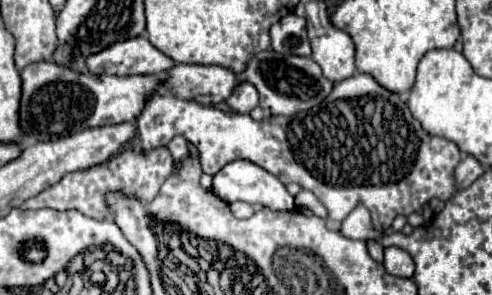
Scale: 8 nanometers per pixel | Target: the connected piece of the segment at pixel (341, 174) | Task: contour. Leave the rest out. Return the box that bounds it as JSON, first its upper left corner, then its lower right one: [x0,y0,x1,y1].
[137,73,461,233]

